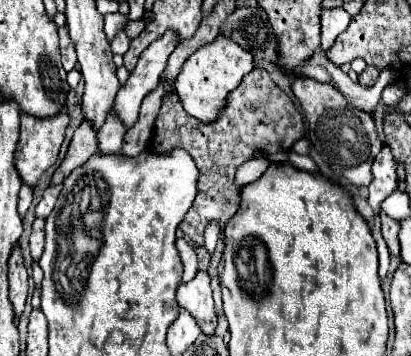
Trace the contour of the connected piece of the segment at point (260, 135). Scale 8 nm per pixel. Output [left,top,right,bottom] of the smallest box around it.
[147,69,305,247]

